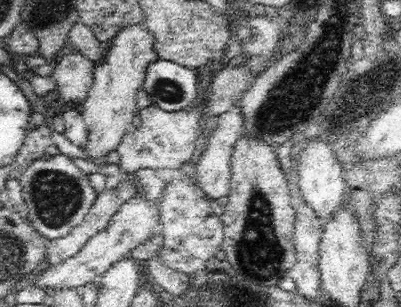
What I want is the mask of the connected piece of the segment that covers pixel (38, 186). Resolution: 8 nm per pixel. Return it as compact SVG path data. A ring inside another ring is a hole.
M43 154L27 167L27 169L18 177L22 186L22 194L29 211L29 222L46 239L53 240L63 237L70 233L76 225L83 223L87 213L94 205L98 194L87 180L88 175L83 173L70 157L65 155L46 155Z

